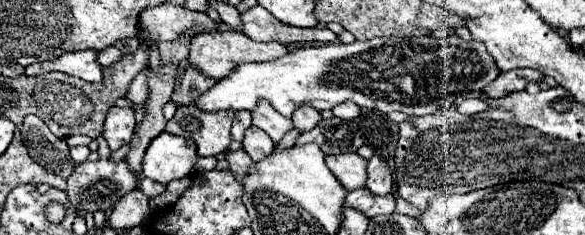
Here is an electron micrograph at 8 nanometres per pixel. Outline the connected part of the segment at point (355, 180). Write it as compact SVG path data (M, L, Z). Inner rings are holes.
M343 153L343 155L327 155L327 167L339 179L339 183L353 191L357 187L365 187L367 181L367 161L357 153Z

